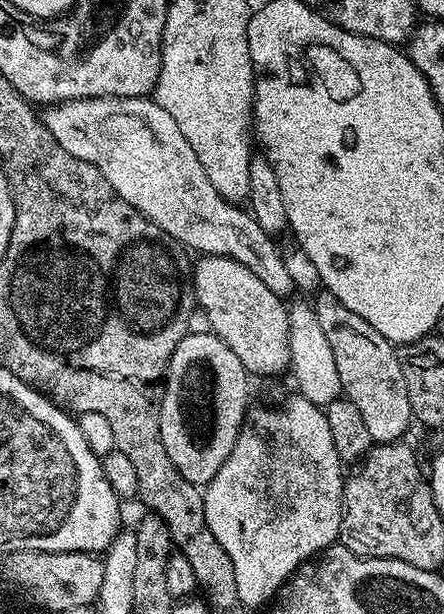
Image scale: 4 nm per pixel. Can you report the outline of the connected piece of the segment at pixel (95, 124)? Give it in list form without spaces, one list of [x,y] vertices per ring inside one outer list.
[[[81,97],[77,101],[59,101],[44,110],[43,120],[47,129],[55,135],[55,139],[59,139],[59,145],[65,151],[71,151],[71,155],[99,167],[99,171],[107,179],[107,183],[111,183],[111,187],[115,187],[115,191],[122,199],[131,203],[131,207],[138,209],[147,219],[151,219],[159,227],[163,227],[163,231],[167,231],[167,235],[171,235],[176,241],[180,241],[186,250],[198,249],[198,254],[201,255],[230,257],[235,259],[235,263],[243,263],[243,267],[247,267],[247,271],[251,271],[251,275],[258,277],[265,286],[271,287],[271,291],[275,291],[275,295],[279,298],[288,298],[288,293],[294,292],[295,288],[290,273],[284,266],[282,250],[277,250],[277,245],[273,242],[276,240],[270,233],[263,231],[263,227],[259,227],[259,223],[255,223],[252,213],[238,207],[234,202],[225,201],[219,195],[219,191],[215,191],[215,187],[211,187],[211,179],[207,179],[207,171],[203,171],[203,163],[199,163],[195,151],[191,151],[191,143],[187,143],[187,139],[183,139],[183,131],[179,131],[175,119],[171,119],[171,115],[167,115],[167,111],[163,111],[163,107],[159,107],[156,99],[149,97]]]

